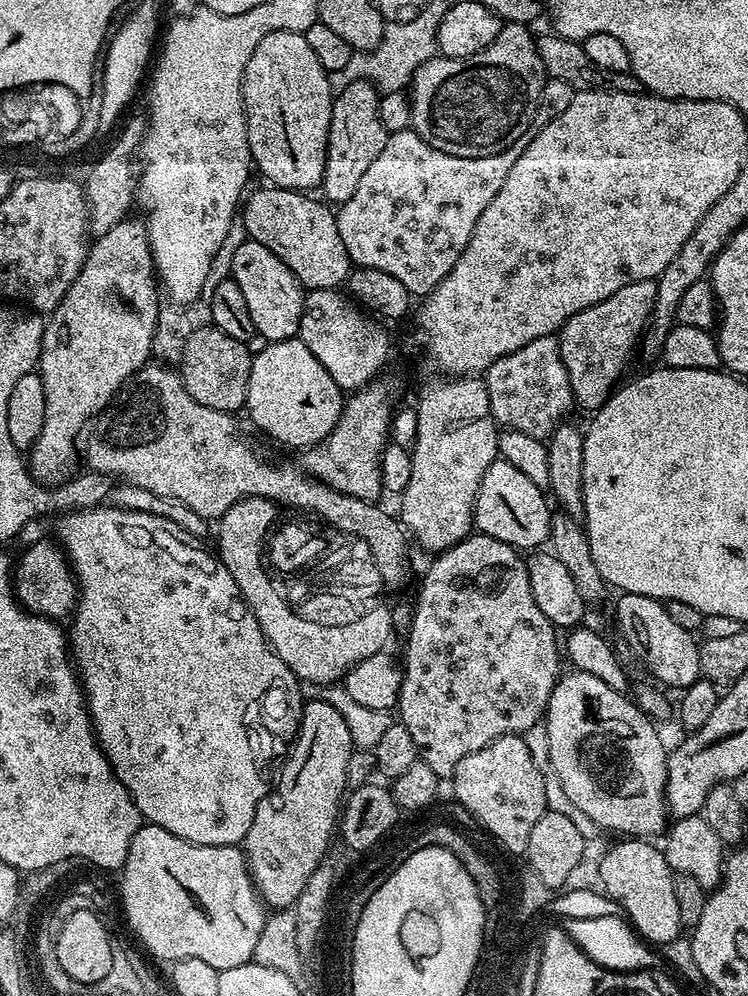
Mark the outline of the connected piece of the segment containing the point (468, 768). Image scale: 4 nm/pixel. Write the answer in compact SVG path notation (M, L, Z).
M523 735L503 736L482 746L482 750L474 750L474 754L466 754L456 764L450 783L457 802L505 848L505 853L527 853L530 830L542 818L547 802L542 774L538 774L538 766L526 750Z

